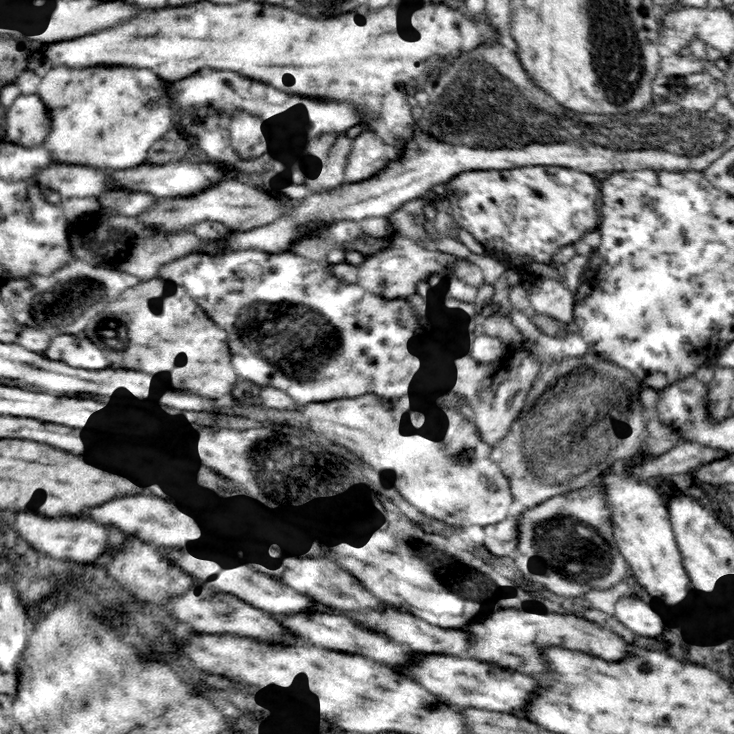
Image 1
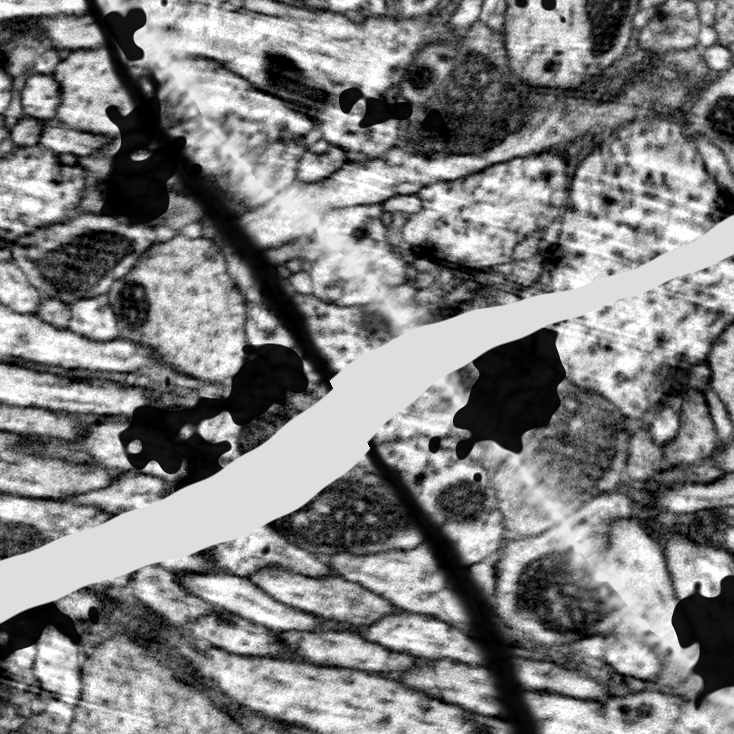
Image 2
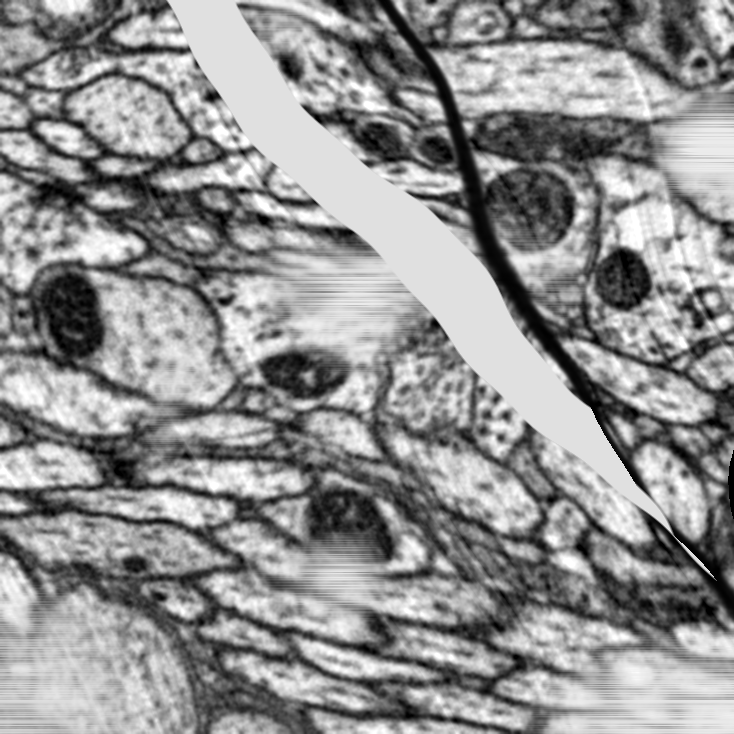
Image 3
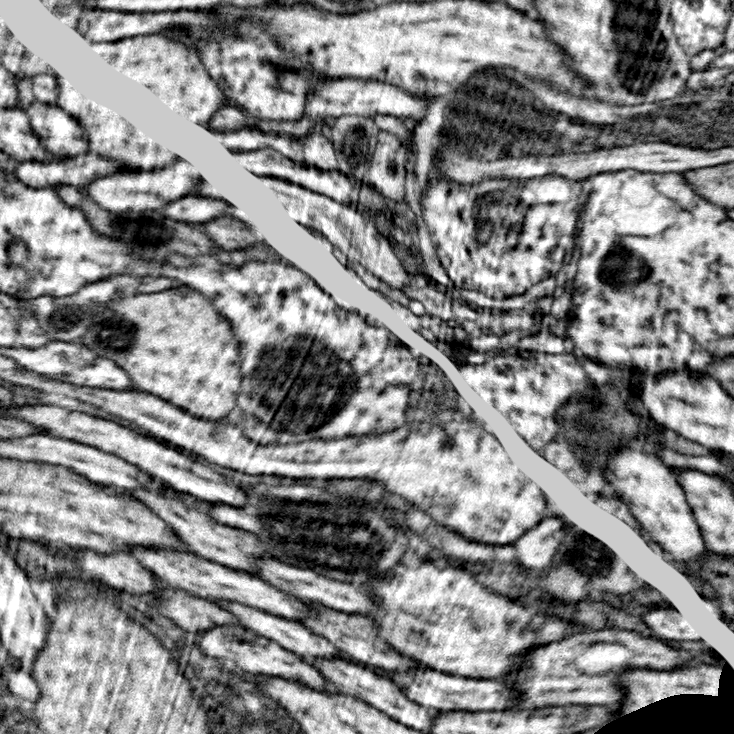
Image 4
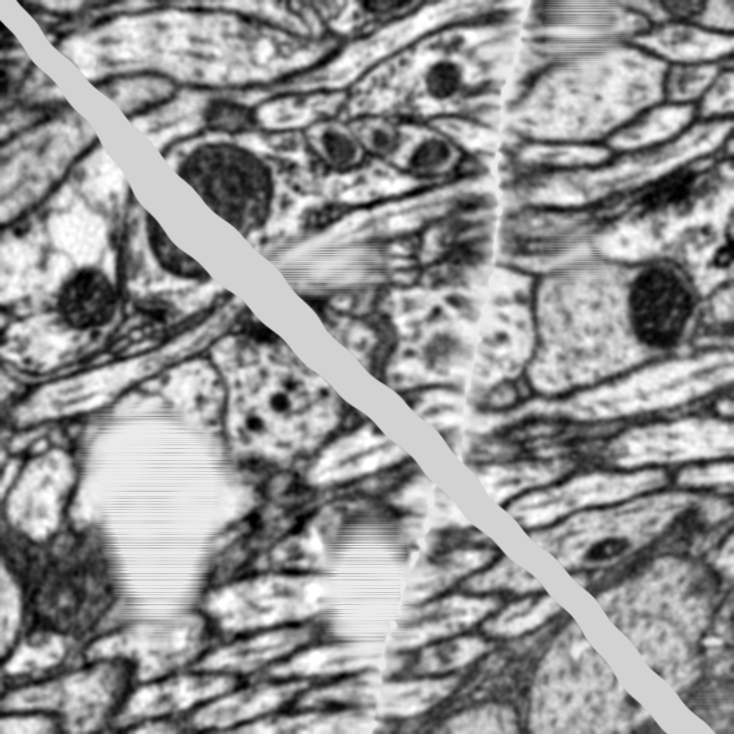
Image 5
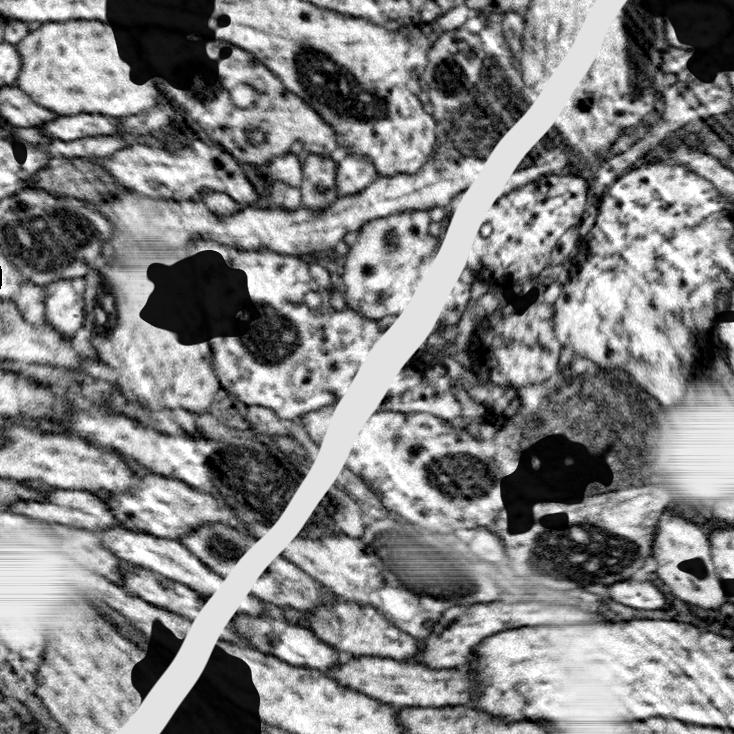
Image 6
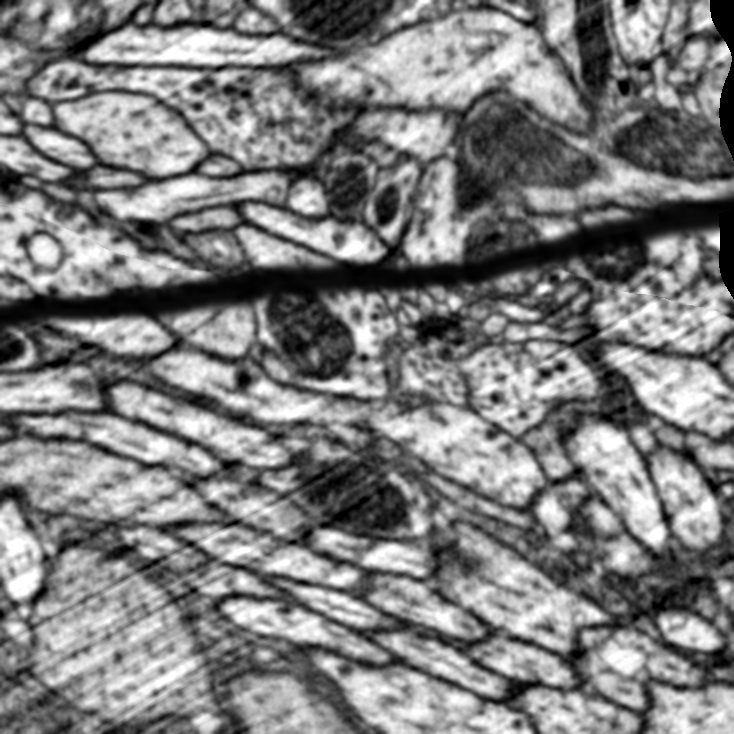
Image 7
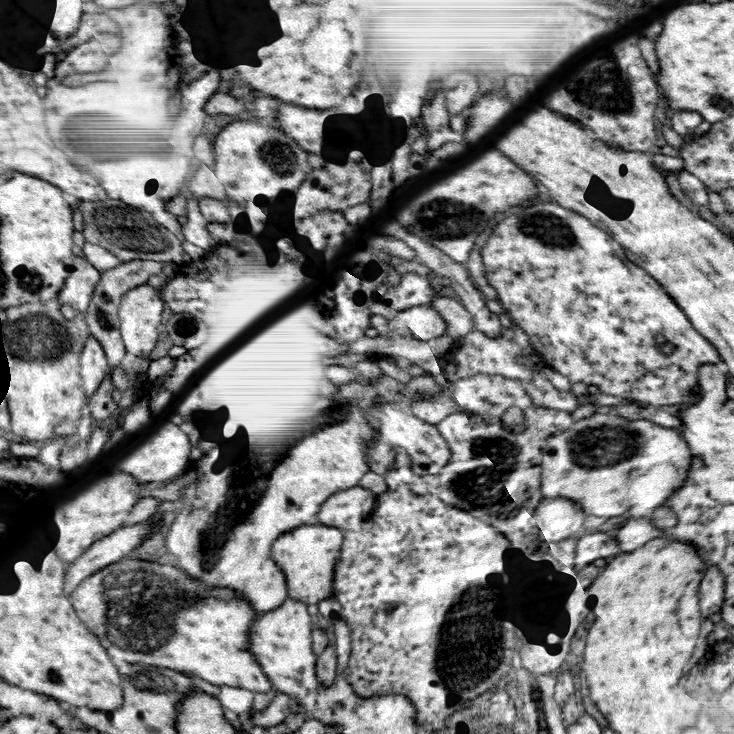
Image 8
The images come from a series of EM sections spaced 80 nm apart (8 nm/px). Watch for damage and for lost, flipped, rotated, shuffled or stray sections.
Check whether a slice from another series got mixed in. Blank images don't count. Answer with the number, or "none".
8

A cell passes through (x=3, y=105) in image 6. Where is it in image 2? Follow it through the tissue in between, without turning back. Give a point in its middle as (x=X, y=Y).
(x=62, y=141)

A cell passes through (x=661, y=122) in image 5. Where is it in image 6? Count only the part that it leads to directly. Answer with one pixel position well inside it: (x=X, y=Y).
(x=3, y=64)

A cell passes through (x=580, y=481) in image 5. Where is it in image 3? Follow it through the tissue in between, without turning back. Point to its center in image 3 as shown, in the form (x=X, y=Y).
(x=155, y=504)

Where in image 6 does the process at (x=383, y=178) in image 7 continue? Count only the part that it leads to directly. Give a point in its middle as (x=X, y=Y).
(x=355, y=173)

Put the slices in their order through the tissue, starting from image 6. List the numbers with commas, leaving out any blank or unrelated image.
6, 2, 1, 4, 7, 3, 5

